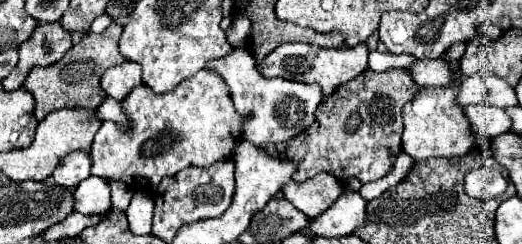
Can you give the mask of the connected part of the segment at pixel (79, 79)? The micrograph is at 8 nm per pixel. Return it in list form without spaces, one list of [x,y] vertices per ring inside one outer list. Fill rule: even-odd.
[[[112,23],[104,33],[86,33],[80,43],[76,43],[58,63],[48,67],[32,67],[24,81],[24,89],[34,95],[36,107],[34,117],[40,121],[50,111],[56,109],[72,109],[72,107],[84,107],[84,109],[96,109],[98,103],[106,97],[100,89],[100,77],[108,67],[114,67],[122,63],[122,55],[118,53],[118,39],[122,33],[122,25]]]

